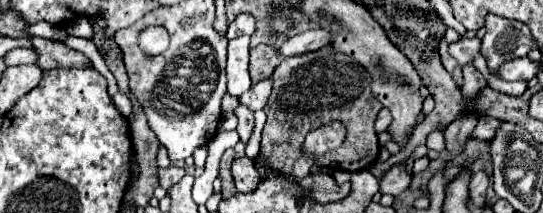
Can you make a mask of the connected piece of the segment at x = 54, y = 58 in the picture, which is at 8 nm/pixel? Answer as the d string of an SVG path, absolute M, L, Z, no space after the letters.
M31 38L33 48L37 50L37 54L41 54L41 62L37 62L43 70L51 70L51 68L91 68L91 60L69 48L67 44L61 42L51 42L45 38Z

